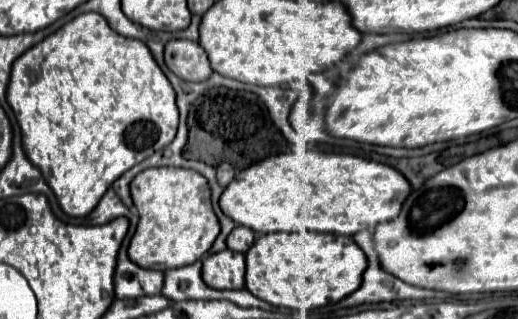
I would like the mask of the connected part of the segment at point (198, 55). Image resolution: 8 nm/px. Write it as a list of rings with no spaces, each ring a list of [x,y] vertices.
[[[171,40],[165,46],[165,64],[167,68],[187,82],[205,82],[213,70],[205,50],[199,42],[191,40]]]

